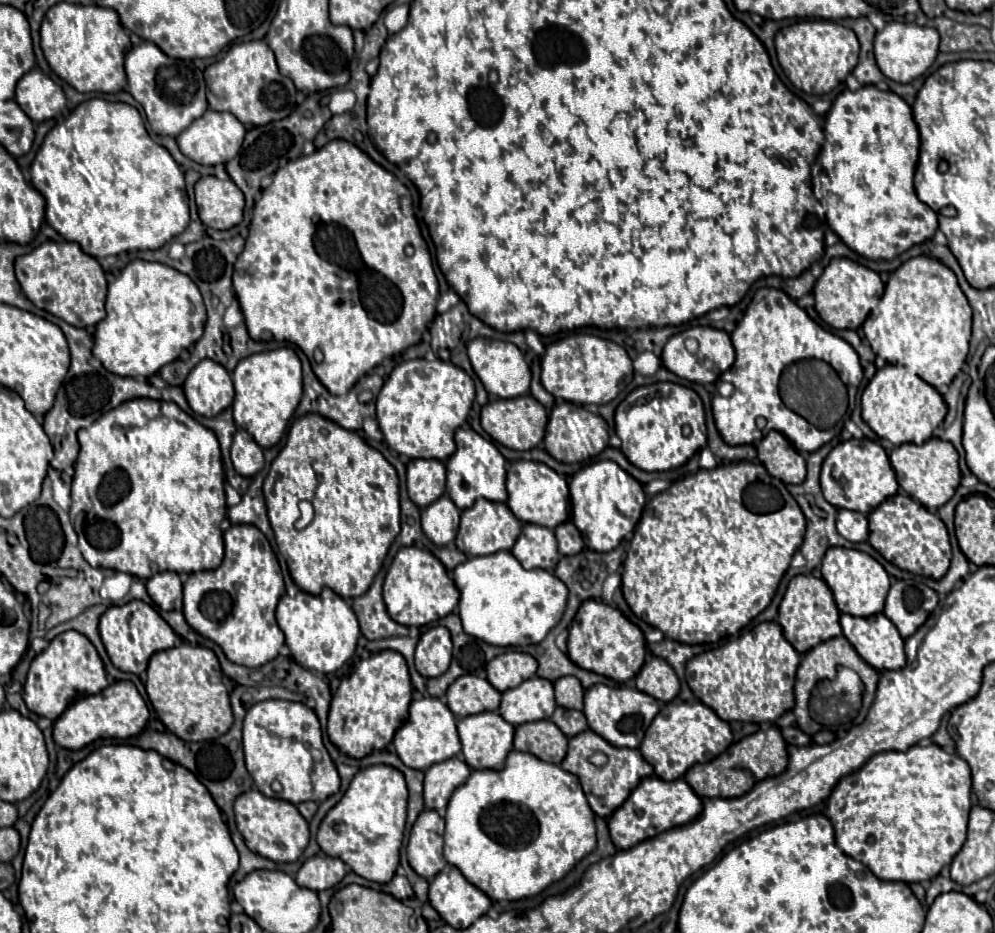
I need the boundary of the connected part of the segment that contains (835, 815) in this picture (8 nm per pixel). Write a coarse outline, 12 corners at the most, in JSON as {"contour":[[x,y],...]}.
{"contour":[[879,752],[827,800],[837,846],[923,882],[967,836],[971,770]]}

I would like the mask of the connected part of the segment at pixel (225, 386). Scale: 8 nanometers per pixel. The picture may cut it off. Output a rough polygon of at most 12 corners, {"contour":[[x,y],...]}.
{"contour":[[211,360],[189,372],[183,392],[207,418],[235,396],[230,372]]}

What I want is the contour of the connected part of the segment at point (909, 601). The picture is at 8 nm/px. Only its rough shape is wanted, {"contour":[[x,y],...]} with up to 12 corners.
{"contour":[[897,580],[883,614],[909,638],[923,626],[937,592],[921,580]]}

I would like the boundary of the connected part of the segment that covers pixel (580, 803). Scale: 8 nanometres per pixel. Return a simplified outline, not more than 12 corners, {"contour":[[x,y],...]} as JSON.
{"contour":[[511,750],[445,812],[445,860],[491,900],[597,846],[561,766]]}

